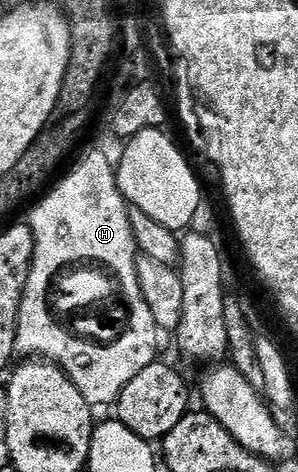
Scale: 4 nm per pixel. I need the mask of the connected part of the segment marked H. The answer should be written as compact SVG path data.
M93 151L46 197L27 219L33 231L33 260L17 318L17 349L21 357L36 357L63 368L91 405L116 404L127 381L158 358L159 328L147 301L140 299L137 280L139 252L131 233L130 204L117 188L114 160Z

